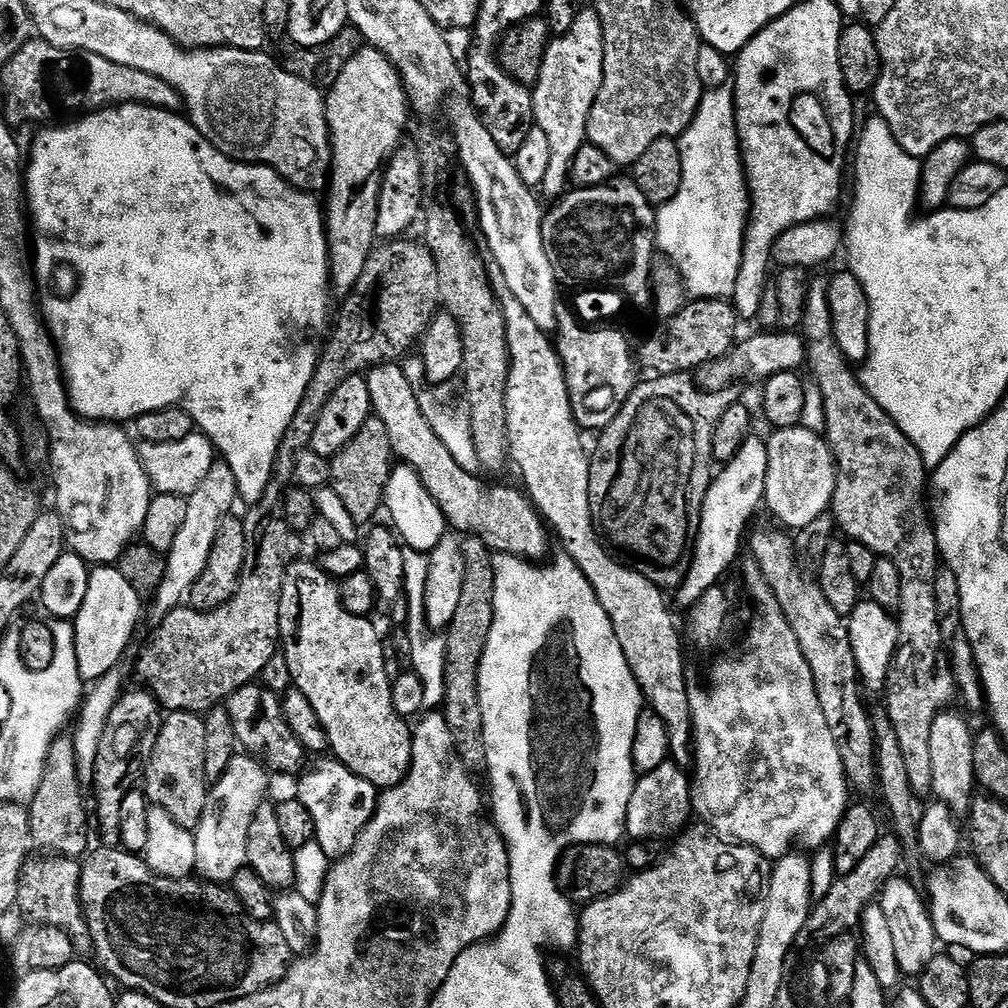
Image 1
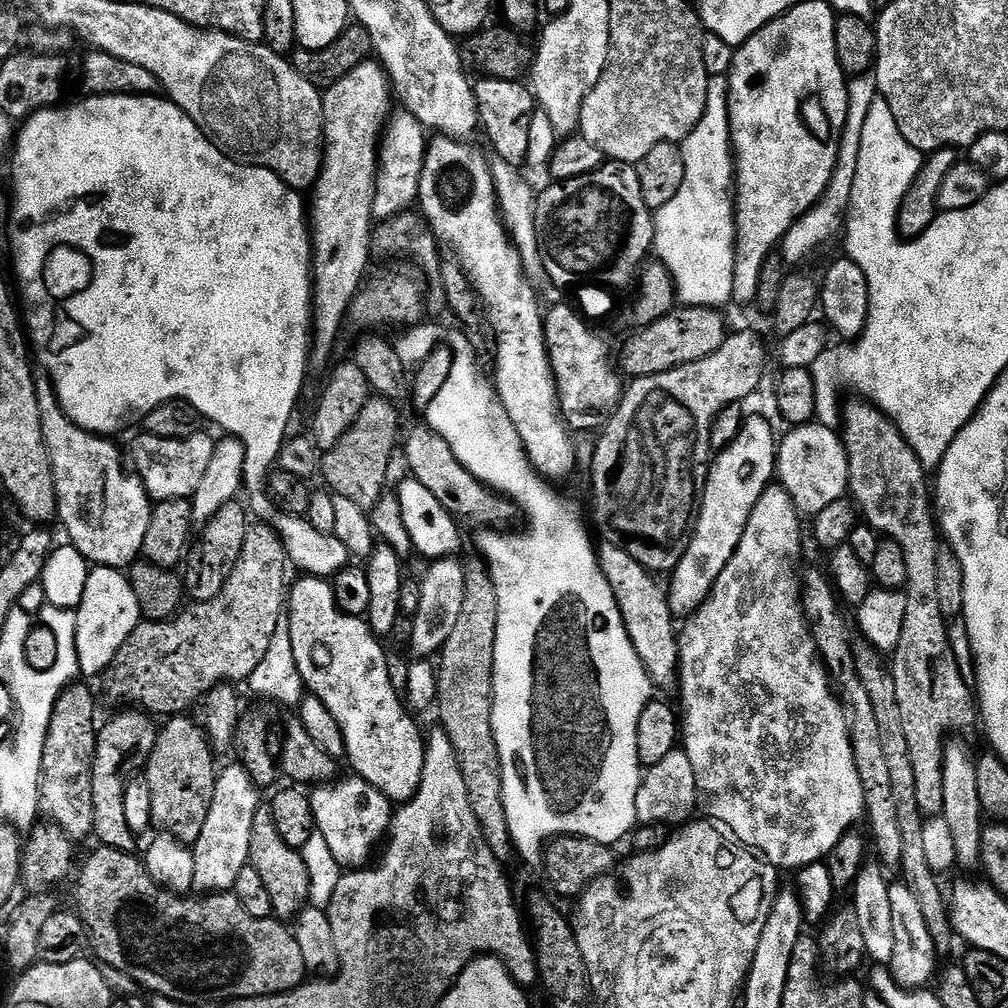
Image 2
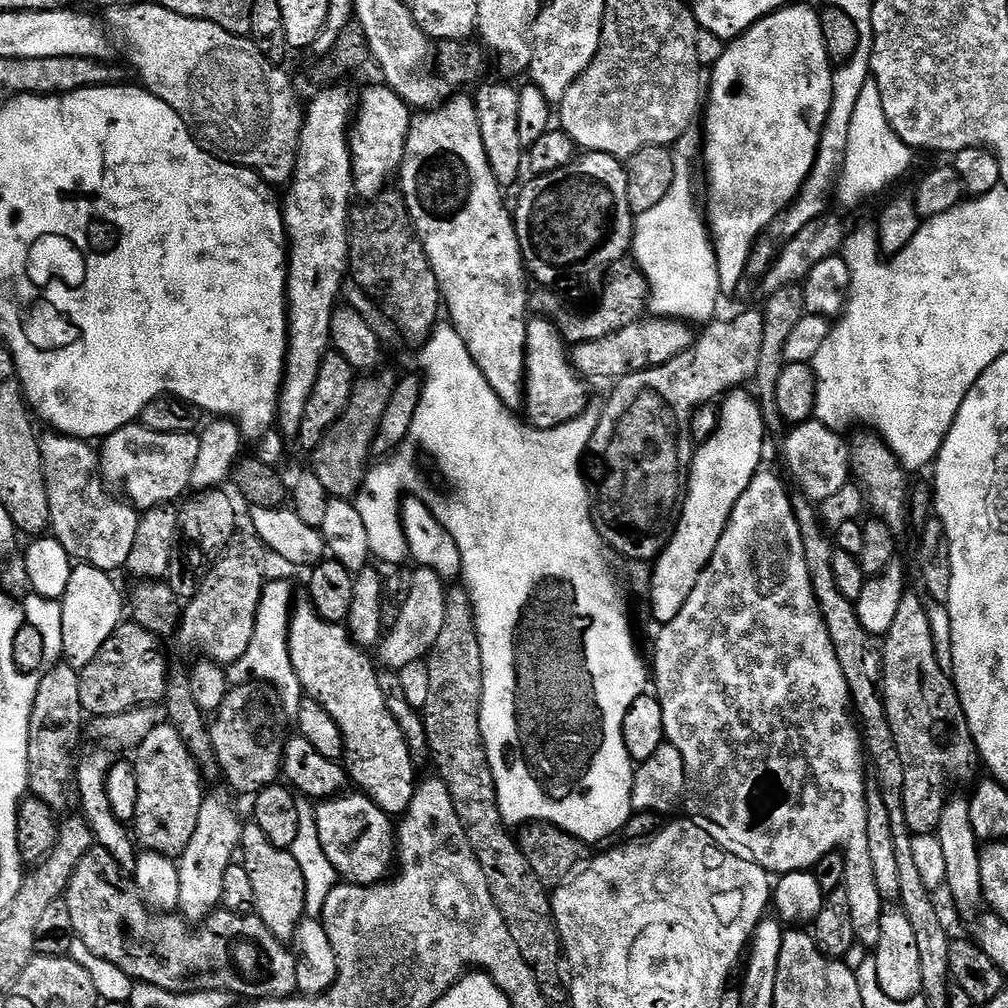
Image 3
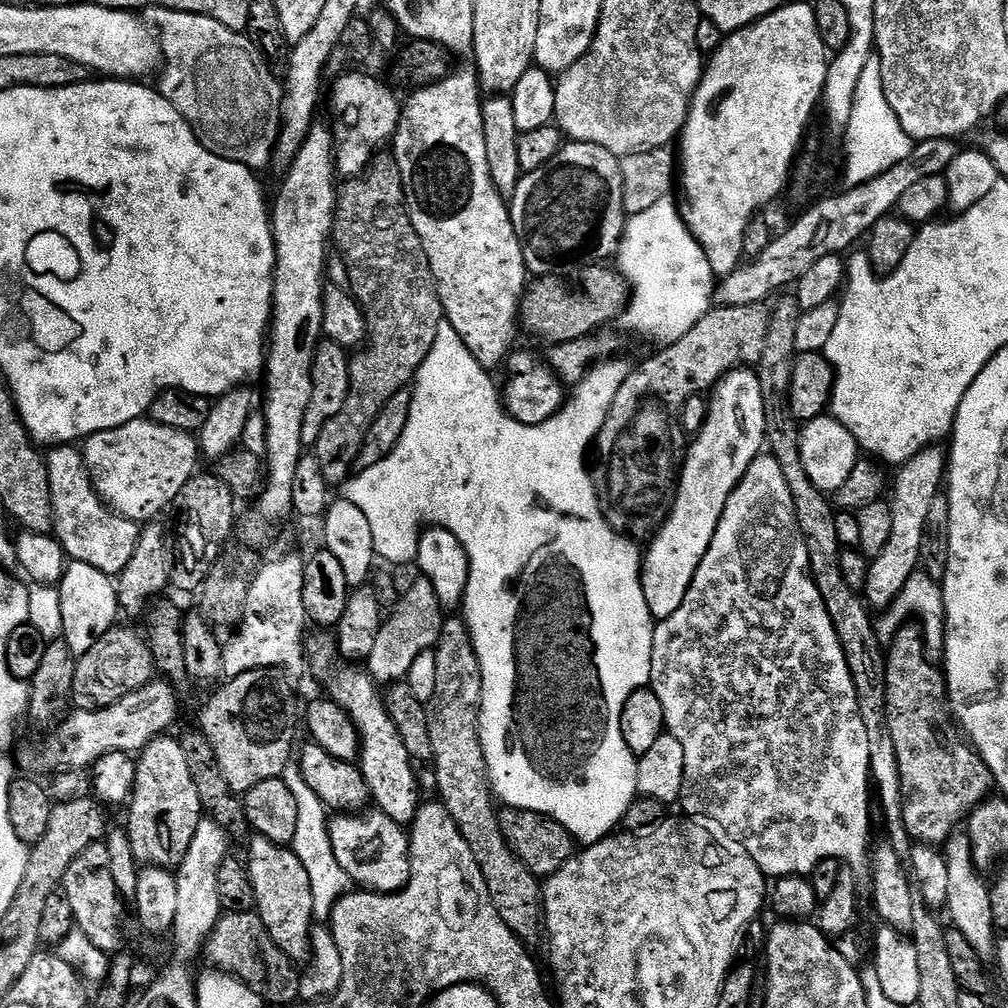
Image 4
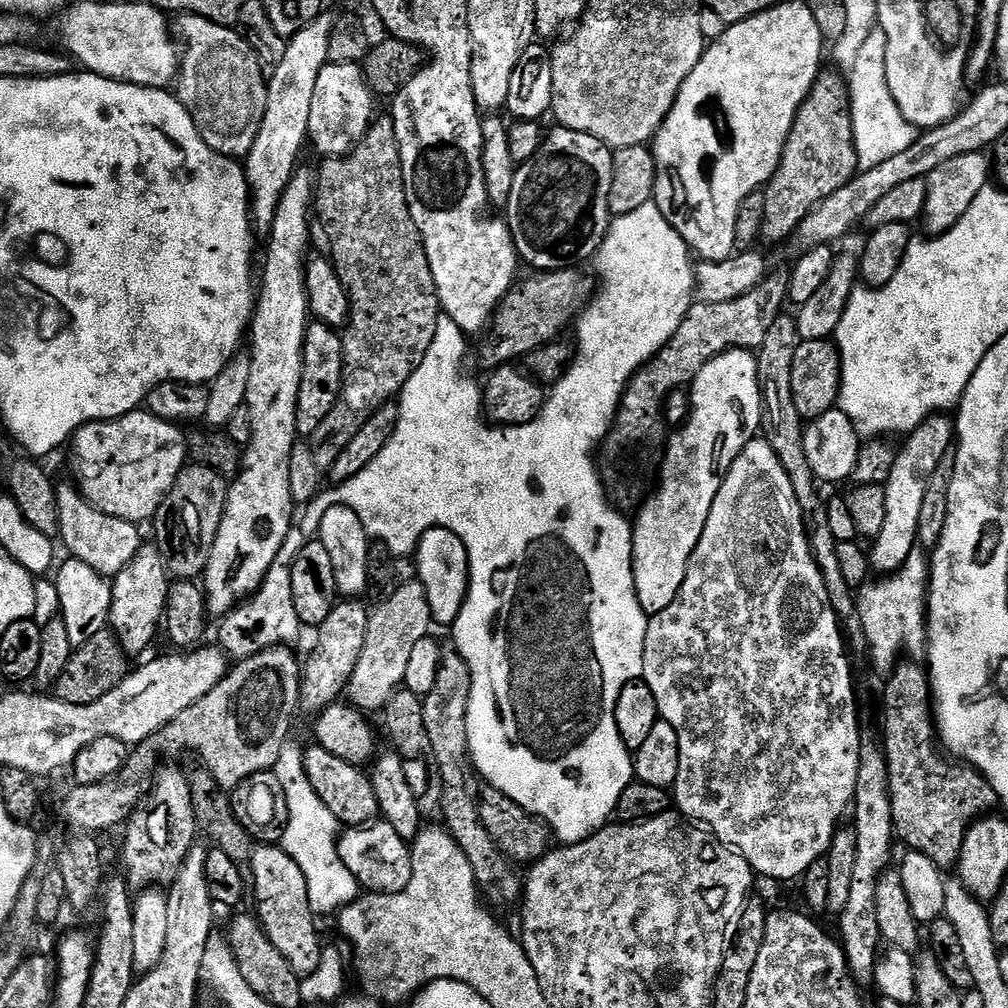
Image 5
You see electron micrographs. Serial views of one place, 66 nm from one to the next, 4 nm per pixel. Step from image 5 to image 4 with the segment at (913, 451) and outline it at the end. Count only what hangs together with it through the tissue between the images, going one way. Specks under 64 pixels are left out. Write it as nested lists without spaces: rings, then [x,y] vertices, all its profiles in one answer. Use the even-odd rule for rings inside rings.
[[[928,445],[914,458],[899,467],[896,482],[892,484],[890,505],[892,512],[892,534],[880,555],[870,563],[866,576],[864,597],[868,606],[874,610],[885,610],[895,601],[908,578],[919,569],[922,546],[922,531],[926,517],[930,514],[930,505],[940,494],[947,469],[947,453],[941,445]]]

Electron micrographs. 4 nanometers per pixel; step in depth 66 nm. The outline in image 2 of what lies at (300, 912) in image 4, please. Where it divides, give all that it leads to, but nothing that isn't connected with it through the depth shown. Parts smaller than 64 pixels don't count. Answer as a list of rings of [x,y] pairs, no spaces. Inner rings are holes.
[[[261,806],[254,814],[248,859],[250,866],[258,872],[266,886],[271,911],[280,918],[295,917],[301,911],[305,901],[309,899],[307,865],[301,858],[301,853],[282,840],[272,817],[271,807]]]

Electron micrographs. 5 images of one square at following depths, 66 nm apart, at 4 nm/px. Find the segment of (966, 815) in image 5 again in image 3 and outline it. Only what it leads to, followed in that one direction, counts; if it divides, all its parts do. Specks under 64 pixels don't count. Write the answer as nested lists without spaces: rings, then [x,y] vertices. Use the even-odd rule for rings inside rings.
[[[905,598],[898,606],[897,617],[893,620],[893,628],[886,635],[882,644],[884,654],[884,689],[886,698],[884,699],[885,708],[888,711],[888,721],[892,726],[893,738],[896,739],[896,747],[900,749],[900,754],[904,760],[904,767],[907,768],[906,786],[904,787],[904,805],[906,806],[906,822],[911,826],[913,833],[932,834],[939,829],[940,819],[944,813],[944,807],[947,806],[950,799],[948,793],[948,783],[951,780],[968,780],[976,772],[976,767],[981,767],[982,761],[980,752],[976,748],[976,740],[972,737],[972,731],[968,725],[968,719],[964,713],[963,702],[960,700],[959,693],[956,692],[956,682],[952,679],[950,672],[942,670],[941,663],[938,662],[937,651],[934,646],[934,634],[931,633],[931,624],[928,621],[927,611],[916,600]]]

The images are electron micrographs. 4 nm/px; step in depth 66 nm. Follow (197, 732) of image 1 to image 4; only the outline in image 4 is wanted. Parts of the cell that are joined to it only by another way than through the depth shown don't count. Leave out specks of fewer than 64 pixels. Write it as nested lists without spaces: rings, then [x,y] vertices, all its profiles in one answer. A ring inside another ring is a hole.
[[[168,734],[157,736],[139,753],[136,786],[126,808],[126,831],[137,864],[175,870],[186,858],[186,850],[190,850],[190,842],[194,842],[194,834],[205,810],[198,798],[198,786],[194,786],[190,765],[186,763],[186,754],[182,754],[180,741],[170,737]]]

